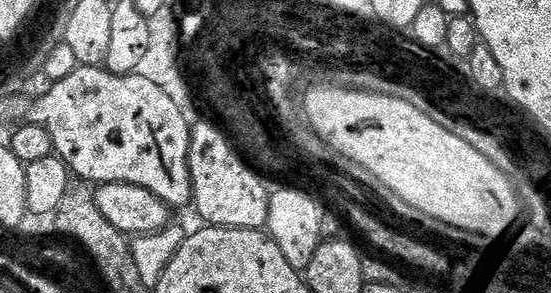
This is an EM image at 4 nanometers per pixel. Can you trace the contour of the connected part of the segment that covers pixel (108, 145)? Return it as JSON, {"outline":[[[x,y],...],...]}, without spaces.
{"outline":[[[78,66],[73,70],[67,78],[61,78],[60,81],[52,83],[47,93],[40,100],[36,99],[31,106],[29,115],[30,123],[37,126],[45,126],[45,130],[49,130],[49,138],[53,138],[53,146],[55,147],[54,155],[60,156],[68,166],[68,169],[78,179],[86,180],[92,186],[101,184],[132,184],[133,186],[145,186],[145,190],[149,190],[153,194],[157,194],[157,198],[161,198],[161,202],[165,202],[167,207],[172,210],[178,210],[192,203],[191,199],[191,175],[189,174],[189,146],[191,145],[192,125],[187,123],[177,105],[169,98],[165,91],[161,90],[156,83],[149,82],[146,78],[132,75],[115,75],[103,66]]]}

